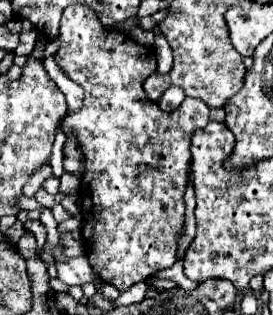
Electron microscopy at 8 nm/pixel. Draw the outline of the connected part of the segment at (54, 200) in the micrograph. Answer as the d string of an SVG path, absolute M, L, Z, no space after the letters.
M40 190L40 192L36 194L36 200L38 200L42 206L46 206L46 208L58 204L62 198L64 198L64 194L50 194L50 192L46 192L46 190Z

